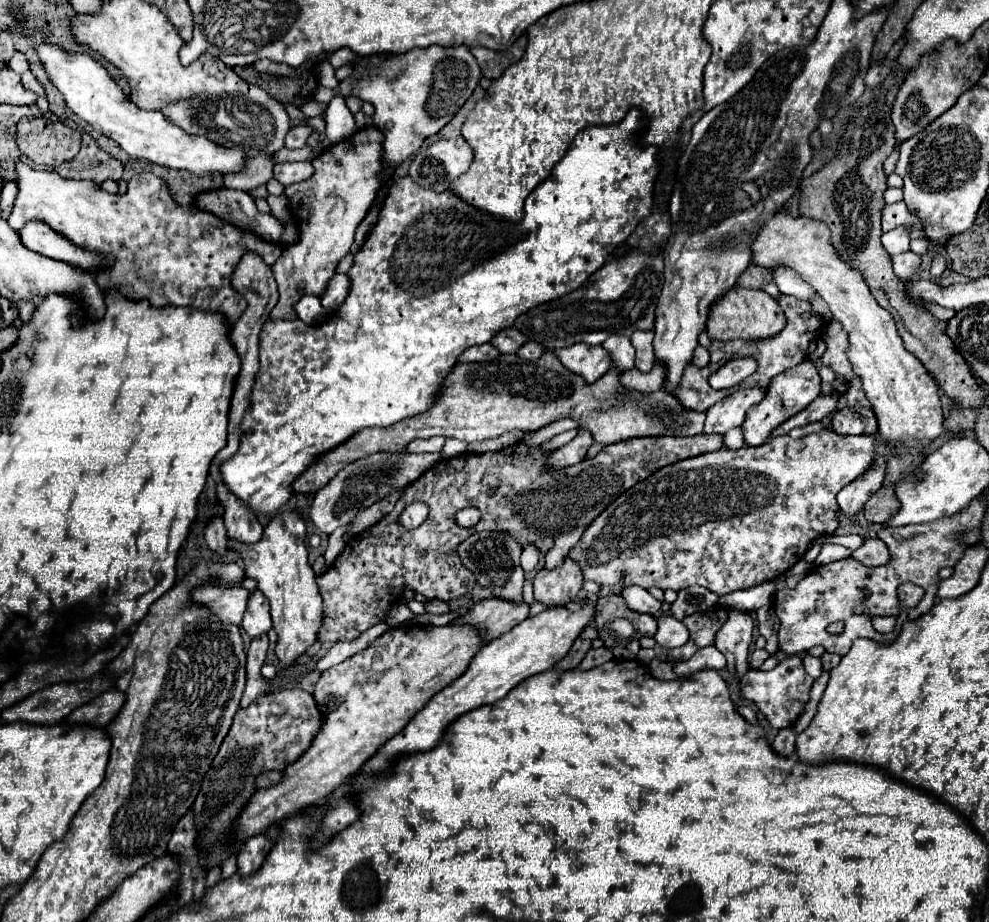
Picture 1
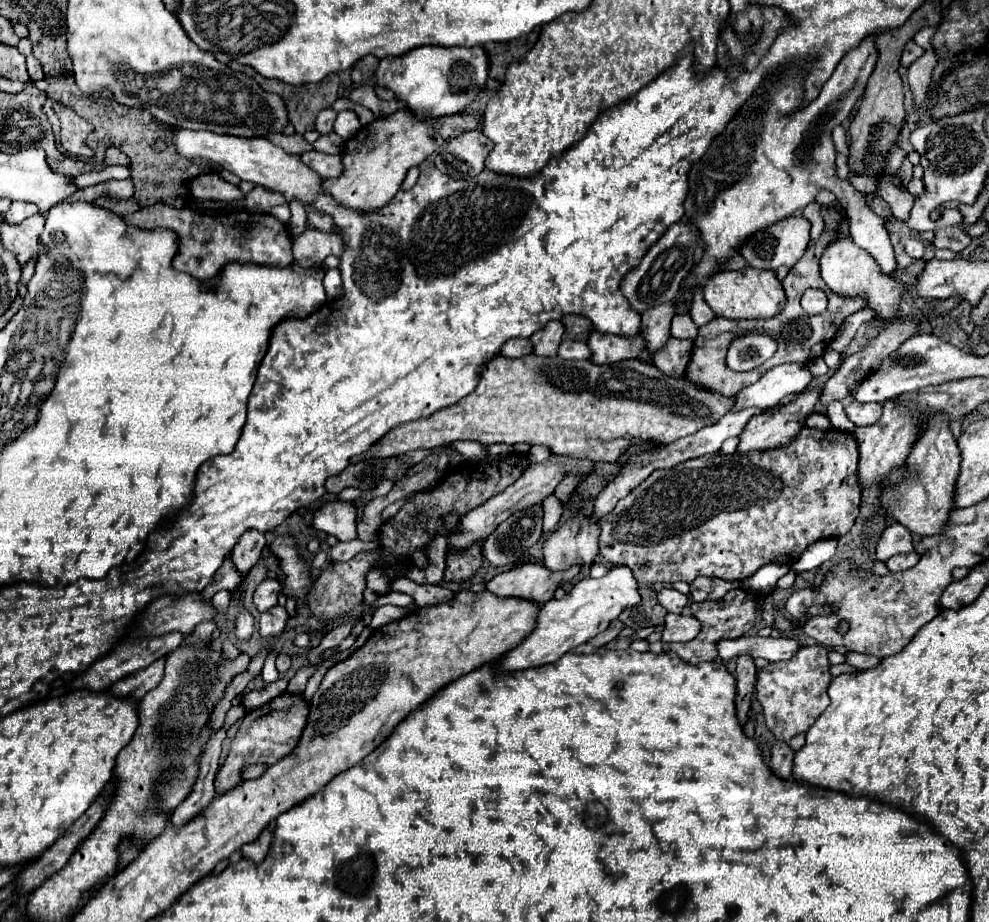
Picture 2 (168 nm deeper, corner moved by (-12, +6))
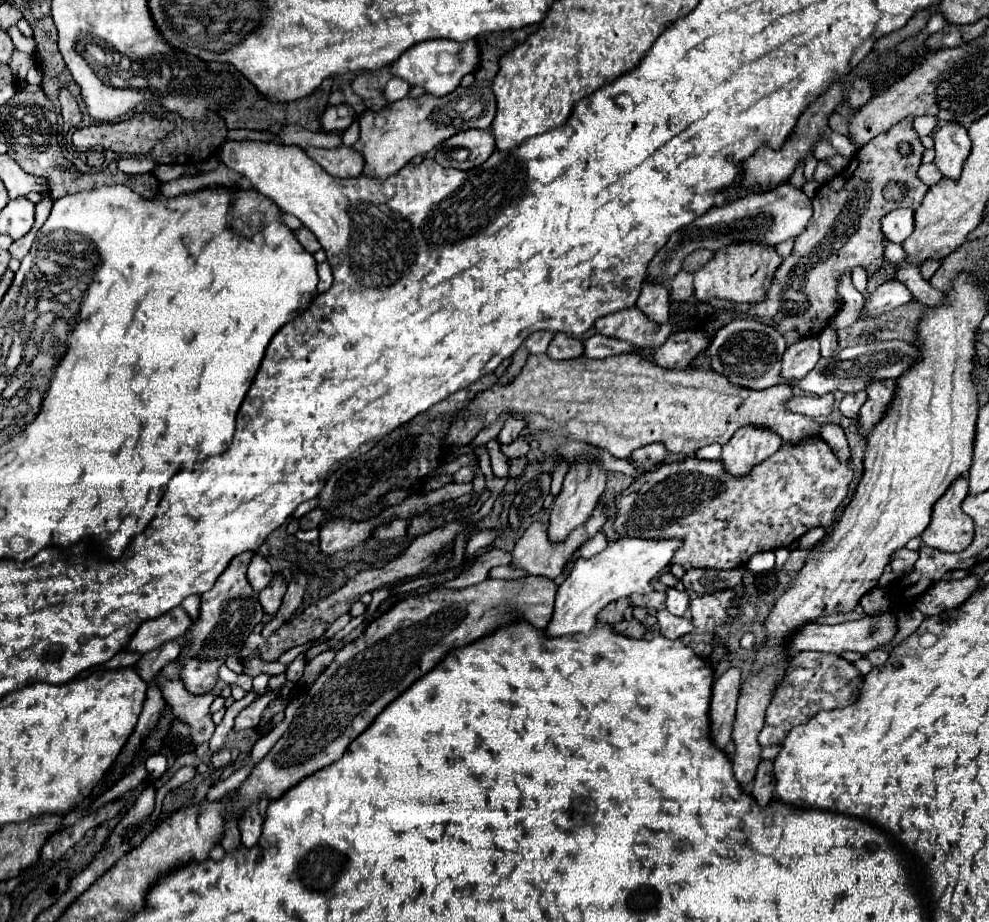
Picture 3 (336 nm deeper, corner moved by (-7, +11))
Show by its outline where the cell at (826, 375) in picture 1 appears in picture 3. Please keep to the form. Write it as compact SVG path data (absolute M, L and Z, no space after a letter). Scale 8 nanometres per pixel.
M857 266L852 270L851 275L852 283L854 287L867 298L869 296L869 293L867 291L867 285L868 285L868 276L866 270L861 267Z

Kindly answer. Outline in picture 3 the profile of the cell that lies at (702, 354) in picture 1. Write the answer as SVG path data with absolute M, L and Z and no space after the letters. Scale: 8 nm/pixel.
M637 306L619 310L613 314L607 314L595 322L595 330L599 334L607 334L613 338L623 338L635 346L651 348L661 346L669 334L671 326L661 326L653 320L649 320Z

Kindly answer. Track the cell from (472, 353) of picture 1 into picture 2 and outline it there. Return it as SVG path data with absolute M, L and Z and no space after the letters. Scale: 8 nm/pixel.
M522 337L510 339L500 347L500 355L504 355L504 357L520 357L520 355L528 355L528 353L532 353L530 339L522 339Z

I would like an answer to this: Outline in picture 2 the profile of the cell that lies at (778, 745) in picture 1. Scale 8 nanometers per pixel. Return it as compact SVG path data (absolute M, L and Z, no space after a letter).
M776 741L772 745L772 757L770 757L770 767L774 773L778 773L782 779L792 777L792 767L794 767L794 749L788 745L788 741Z

